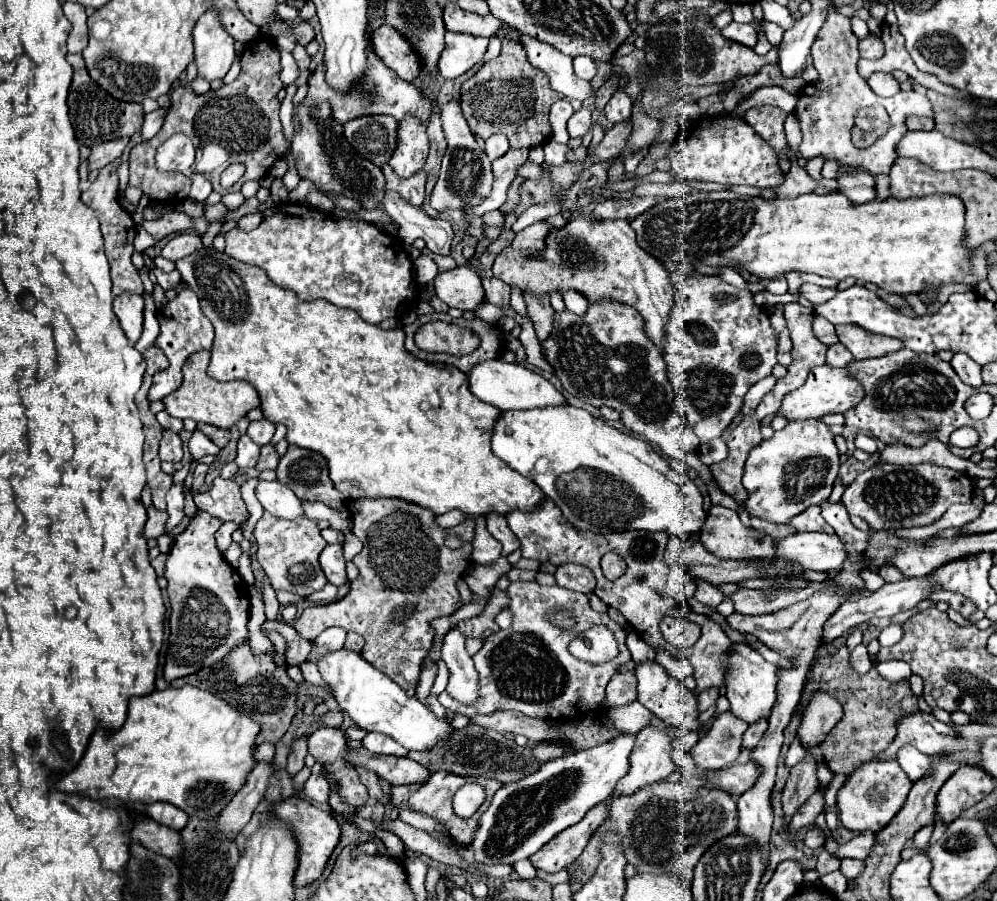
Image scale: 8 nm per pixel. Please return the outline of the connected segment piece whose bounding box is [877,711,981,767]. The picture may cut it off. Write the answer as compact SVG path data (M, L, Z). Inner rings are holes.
M919 711L919 713L915 713L915 715L909 715L909 717L905 717L905 719L899 721L895 741L889 745L887 751L883 751L881 755L877 755L877 761L895 759L895 757L897 757L897 751L899 751L903 745L907 745L907 743L913 745L913 747L917 747L917 749L923 751L925 755L931 755L931 757L947 757L947 759L951 759L953 763L959 763L959 765L981 767L981 761L979 761L981 741L971 741L971 739L959 737L949 725L937 721L933 715L923 713L923 711Z

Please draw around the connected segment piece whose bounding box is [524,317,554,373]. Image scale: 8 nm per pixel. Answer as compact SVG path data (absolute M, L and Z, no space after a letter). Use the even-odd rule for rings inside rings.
M524 317L524 348L528 363L551 373L553 367L548 363L542 354L540 343L536 337L533 323L529 317Z

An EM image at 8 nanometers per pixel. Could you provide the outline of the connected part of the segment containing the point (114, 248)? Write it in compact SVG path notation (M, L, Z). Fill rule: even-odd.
M115 159L113 163L109 163L107 167L103 167L99 171L99 177L91 183L91 187L81 195L81 201L85 205L89 205L97 217L99 217L99 223L101 223L101 233L105 237L105 253L107 253L107 259L109 259L109 265L111 265L111 281L113 281L113 295L119 295L119 293L135 293L135 295L143 295L143 283L139 279L139 273L135 269L135 265L131 263L131 253L133 253L133 239L135 239L135 223L131 219L131 213L125 211L121 207L121 201L119 201L119 191L117 191L117 185L119 185L119 179L117 179L117 169L121 165L121 159Z

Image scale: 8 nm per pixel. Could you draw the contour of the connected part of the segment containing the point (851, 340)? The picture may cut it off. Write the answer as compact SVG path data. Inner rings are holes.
M837 327L837 337L853 353L857 361L883 357L887 353L903 349L903 343L899 343L899 339L867 333L861 327Z

